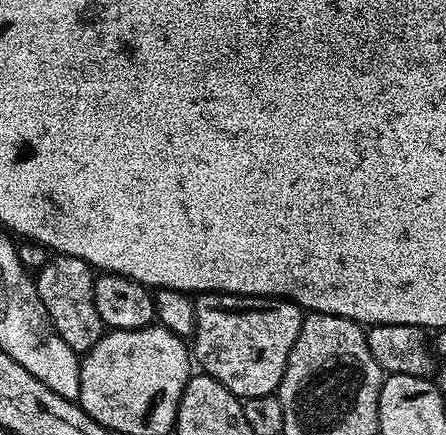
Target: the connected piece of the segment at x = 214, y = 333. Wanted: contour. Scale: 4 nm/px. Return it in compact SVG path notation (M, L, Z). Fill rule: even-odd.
M213 293L197 300L195 304L196 331L190 345L195 364L197 361L203 372L218 379L222 387L226 387L238 398L276 393L280 388L282 375L286 371L286 363L290 359L290 351L298 339L304 322L305 314L300 306L292 301L274 297L246 297L242 301L244 309L236 309L238 301L231 293Z

